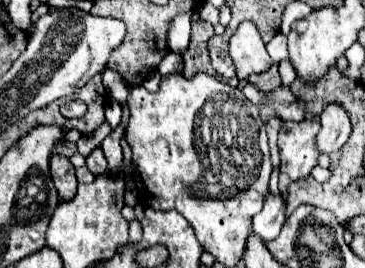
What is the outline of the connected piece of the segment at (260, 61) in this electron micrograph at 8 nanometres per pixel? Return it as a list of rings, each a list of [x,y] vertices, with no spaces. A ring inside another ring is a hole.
[[[242,22],[228,44],[230,58],[236,64],[238,78],[266,72],[272,66],[272,58],[266,52],[266,44],[254,22]]]

